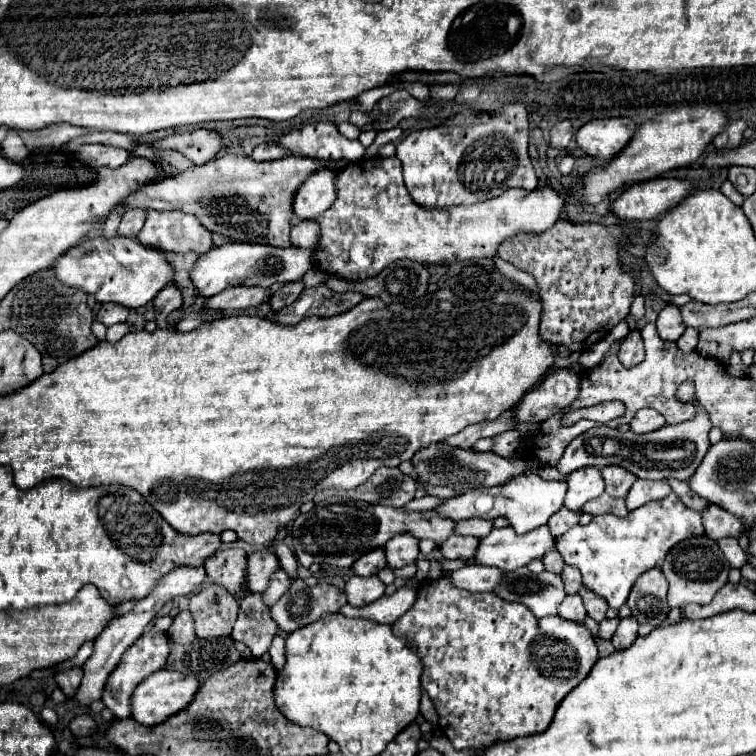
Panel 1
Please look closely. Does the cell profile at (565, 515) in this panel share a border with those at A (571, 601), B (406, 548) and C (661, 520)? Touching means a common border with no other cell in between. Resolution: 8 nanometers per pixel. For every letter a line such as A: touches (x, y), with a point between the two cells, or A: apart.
A: apart
B: apart
C: touches (566, 530)

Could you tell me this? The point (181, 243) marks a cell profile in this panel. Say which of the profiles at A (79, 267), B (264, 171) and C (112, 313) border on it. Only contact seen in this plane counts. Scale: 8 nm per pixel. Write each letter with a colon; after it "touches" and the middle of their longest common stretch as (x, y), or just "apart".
A: touches (148, 246)
B: touches (183, 212)
C: apart

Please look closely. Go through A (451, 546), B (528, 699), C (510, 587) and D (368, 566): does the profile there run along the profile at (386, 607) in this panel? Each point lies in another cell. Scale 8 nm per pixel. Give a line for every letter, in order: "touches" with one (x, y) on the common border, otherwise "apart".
A: apart
B: touches (410, 608)
C: apart
D: apart

